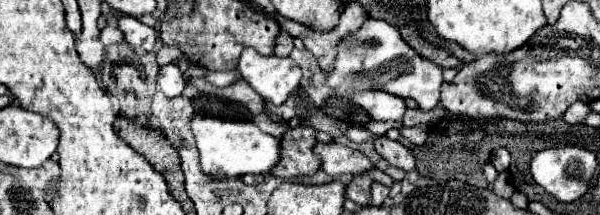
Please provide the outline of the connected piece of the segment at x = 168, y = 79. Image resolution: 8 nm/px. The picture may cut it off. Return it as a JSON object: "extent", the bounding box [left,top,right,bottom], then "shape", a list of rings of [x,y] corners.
{"extent":[158,63,184,97],"shape":[[[170,63],[170,65],[160,67],[158,87],[160,87],[162,93],[168,95],[168,97],[178,97],[178,95],[182,95],[184,77],[182,77],[182,71],[178,69],[178,65],[172,65],[172,63]]]}

